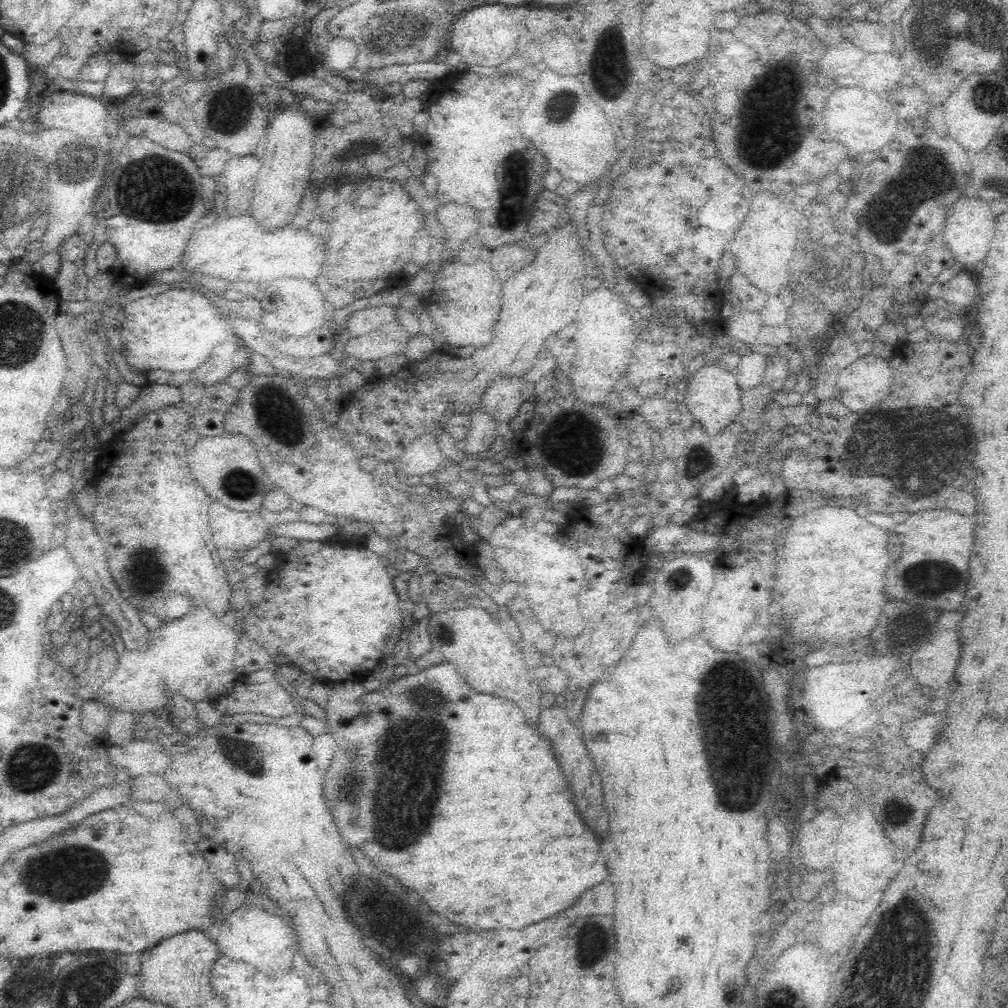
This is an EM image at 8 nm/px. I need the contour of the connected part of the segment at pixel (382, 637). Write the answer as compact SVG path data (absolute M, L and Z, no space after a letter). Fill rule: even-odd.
M344 537L340 540L300 540L286 552L275 552L275 562L268 571L269 582L265 586L262 603L240 623L244 624L244 632L248 634L248 638L262 645L278 665L292 663L318 681L350 681L358 685L386 656L393 639L403 632L402 622L405 619L400 614L399 595L392 588L392 580L386 574L386 568L374 552L366 550L372 546L382 550L382 547L376 543L362 544L366 541L348 540ZM346 558L352 558L350 568L342 566Z

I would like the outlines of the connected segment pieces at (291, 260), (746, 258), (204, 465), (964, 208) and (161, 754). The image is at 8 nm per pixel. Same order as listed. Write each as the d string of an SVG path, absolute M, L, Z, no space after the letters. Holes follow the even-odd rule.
M236 216L214 222L208 228L200 228L184 252L186 268L190 272L204 272L224 280L244 280L244 282L262 282L274 280L278 276L308 276L314 280L320 274L320 260L324 258L324 248L318 236L312 236L306 228L298 232L290 228L264 230L256 224L252 216Z
M760 192L752 196L750 212L746 220L740 224L734 240L730 242L730 252L736 258L738 270L754 284L756 288L764 290L766 296L776 296L786 282L794 282L798 276L788 278L788 262L796 248L796 230L798 230L798 216L794 210L776 210L778 198L770 192Z
M224 433L220 436L200 437L195 446L188 450L189 467L192 476L198 484L206 490L206 494L214 500L220 500L232 510L254 510L263 512L263 496L270 484L266 474L262 474L261 463L253 447L244 439L243 435ZM234 464L240 464L236 468ZM236 476L240 476L240 488L236 484ZM260 476L258 482L254 478Z
M964 196L948 208L948 216L944 222L945 246L952 251L955 263L962 272L970 272L986 260L990 250L990 240L994 238L994 226L996 220L992 212L975 196Z
M142 739L115 740L108 747L109 764L113 764L122 776L156 776L152 772L164 772L170 766L170 756L162 744Z

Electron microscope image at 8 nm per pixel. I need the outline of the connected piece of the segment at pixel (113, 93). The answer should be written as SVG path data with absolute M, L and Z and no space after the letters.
M131 59L112 64L110 74L103 80L105 84L104 96L131 99L131 94L135 90L135 77L137 74L137 62Z

